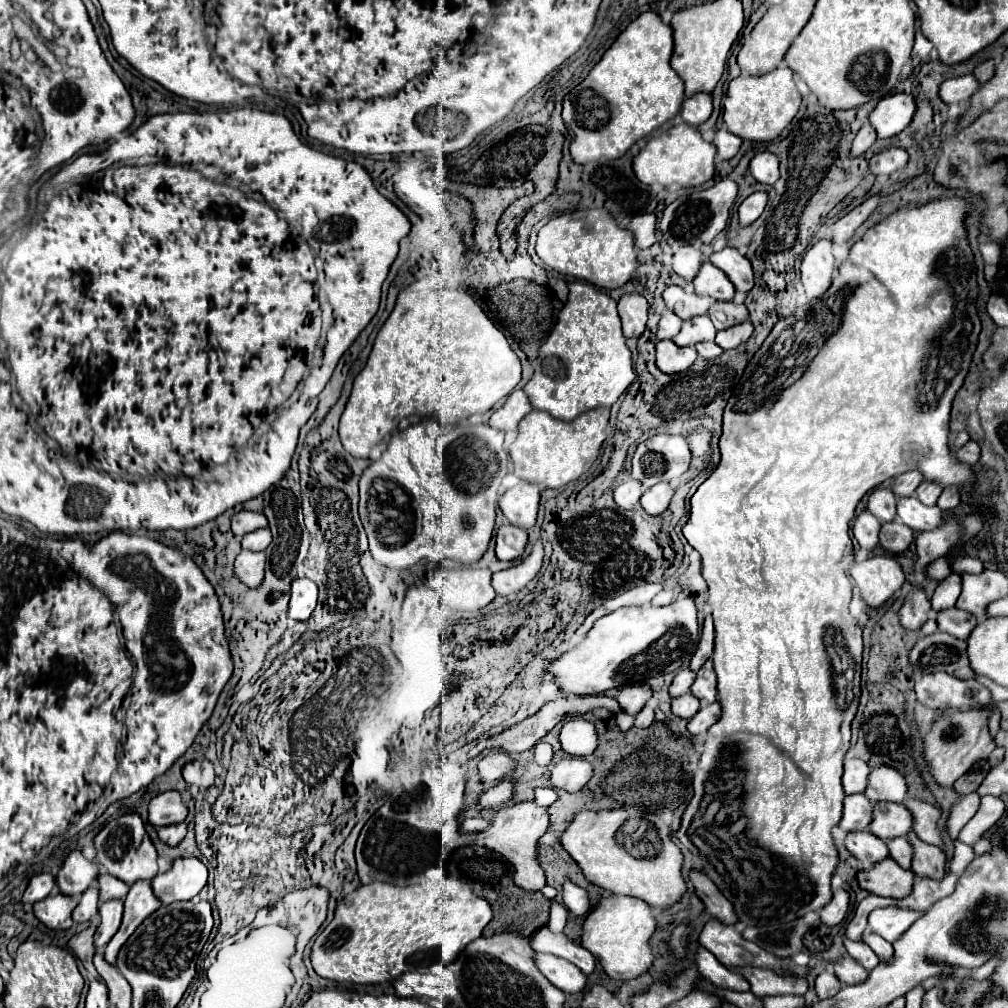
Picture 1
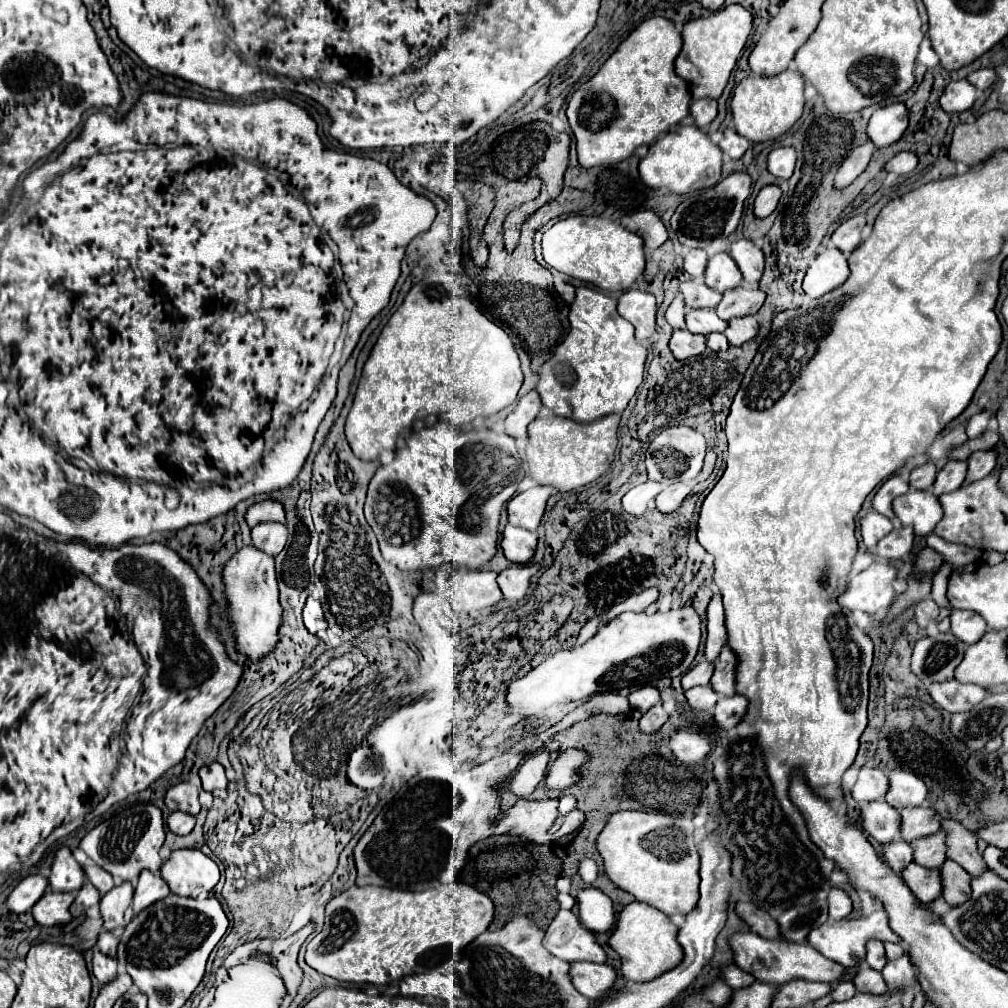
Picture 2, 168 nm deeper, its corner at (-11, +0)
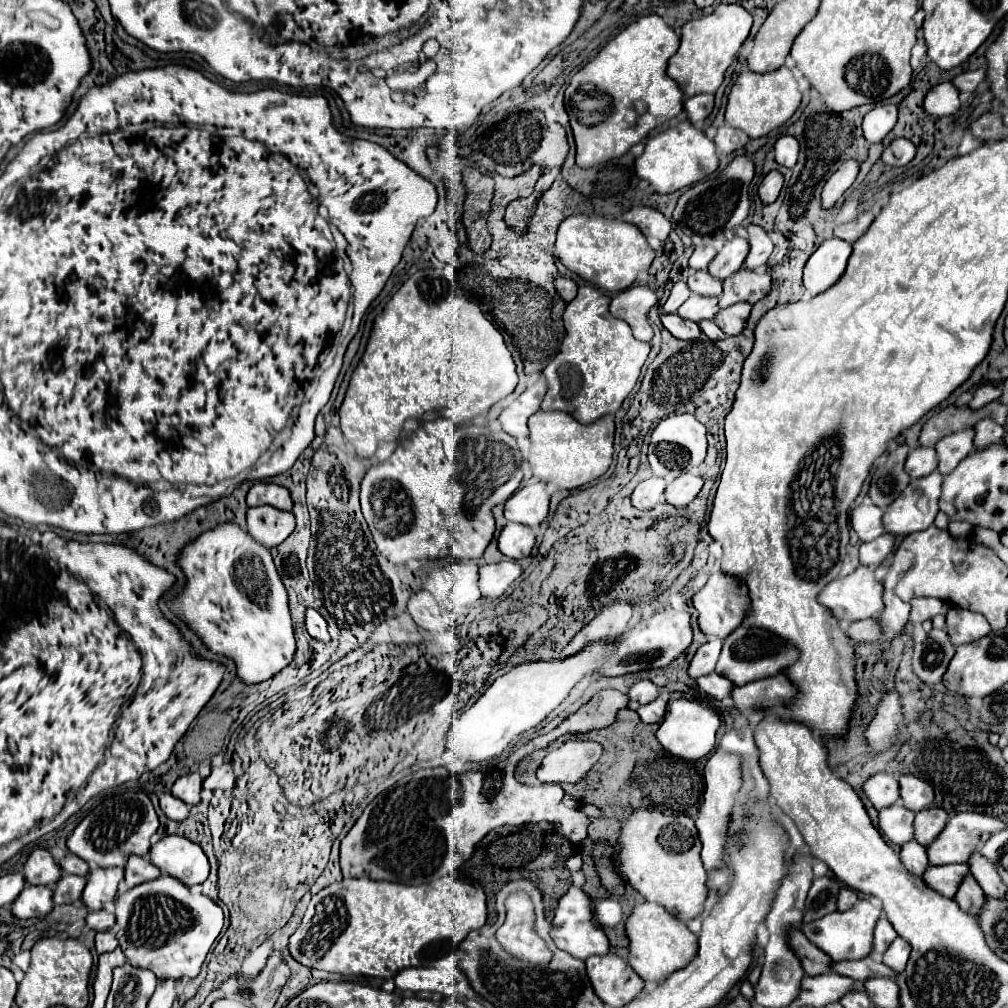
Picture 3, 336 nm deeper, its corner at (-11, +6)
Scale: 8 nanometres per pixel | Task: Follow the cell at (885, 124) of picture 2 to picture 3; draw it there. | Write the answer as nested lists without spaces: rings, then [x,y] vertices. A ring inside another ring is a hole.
[[[881,105],[863,117],[863,133],[869,143],[879,143],[897,123],[897,107]]]

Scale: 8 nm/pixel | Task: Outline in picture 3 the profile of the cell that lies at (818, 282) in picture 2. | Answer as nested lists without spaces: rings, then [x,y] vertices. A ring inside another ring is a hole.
[[[837,237],[823,241],[821,247],[809,257],[803,271],[803,283],[807,291],[811,295],[819,295],[825,289],[833,287],[845,273],[849,255],[851,245],[847,241],[841,241]]]

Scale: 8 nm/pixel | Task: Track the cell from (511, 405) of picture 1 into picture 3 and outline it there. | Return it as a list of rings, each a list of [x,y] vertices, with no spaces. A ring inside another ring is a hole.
[[[533,385],[533,387],[525,389],[525,393],[519,395],[507,409],[503,409],[503,413],[499,415],[503,431],[509,433],[509,435],[513,435],[513,437],[525,437],[525,435],[529,435],[527,419],[535,411],[539,411],[545,391],[547,391],[545,385]]]

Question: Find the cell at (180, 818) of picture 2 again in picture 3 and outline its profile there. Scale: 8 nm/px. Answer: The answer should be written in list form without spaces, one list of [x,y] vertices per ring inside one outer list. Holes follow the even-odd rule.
[[[165,793],[159,797],[159,805],[161,811],[171,819],[171,821],[185,821],[189,817],[189,805],[185,805],[183,801],[179,801],[177,797],[173,797],[171,793]]]

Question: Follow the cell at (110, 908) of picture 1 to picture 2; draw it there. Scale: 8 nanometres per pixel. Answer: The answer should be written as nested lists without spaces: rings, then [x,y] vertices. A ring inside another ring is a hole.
[[[129,881],[115,885],[109,893],[105,893],[101,897],[99,909],[101,909],[105,931],[113,931],[119,925],[125,927],[127,913],[131,907],[131,899],[133,899],[133,885]]]

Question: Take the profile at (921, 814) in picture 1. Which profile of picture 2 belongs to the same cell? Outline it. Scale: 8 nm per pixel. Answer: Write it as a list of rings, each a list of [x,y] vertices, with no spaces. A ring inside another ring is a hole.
[[[943,821],[943,831],[947,831],[947,857],[959,863],[971,877],[981,875],[987,865],[977,853],[977,837],[957,821]]]

